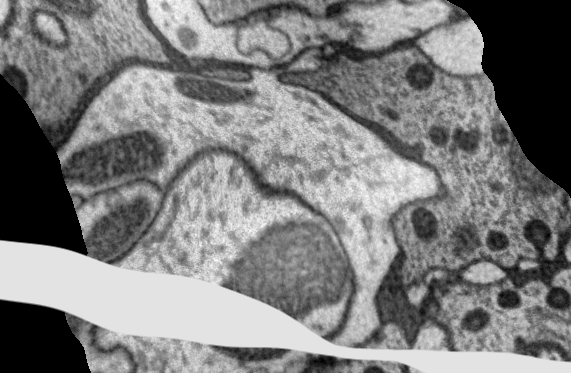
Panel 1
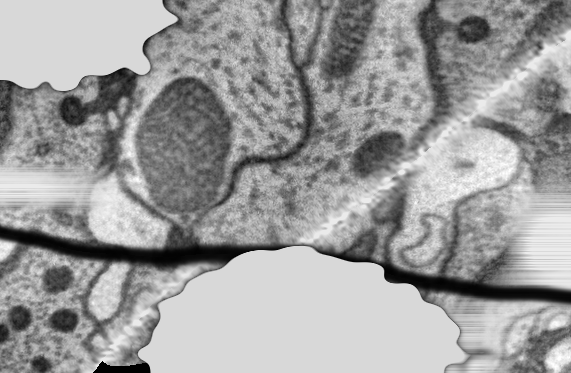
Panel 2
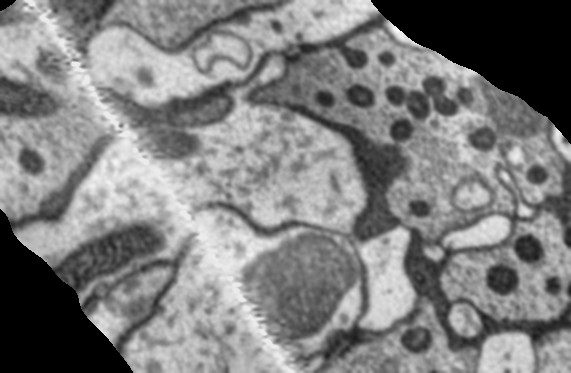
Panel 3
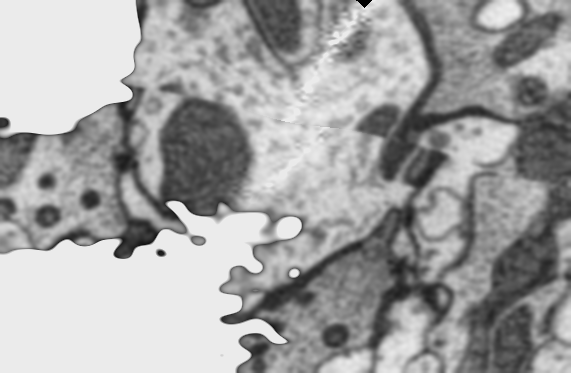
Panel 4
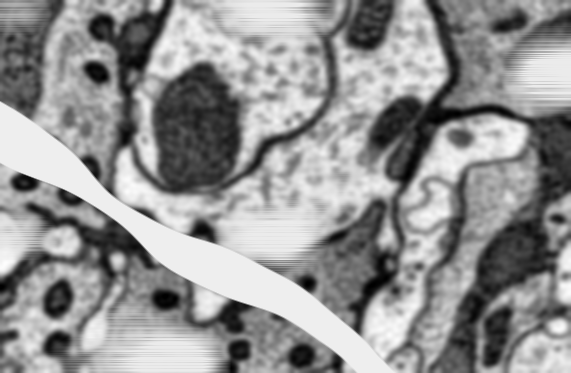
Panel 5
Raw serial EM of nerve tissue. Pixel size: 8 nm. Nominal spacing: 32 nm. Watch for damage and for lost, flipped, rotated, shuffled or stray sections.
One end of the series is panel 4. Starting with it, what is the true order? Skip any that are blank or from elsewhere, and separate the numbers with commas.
4, 1, 5, 3, 2

